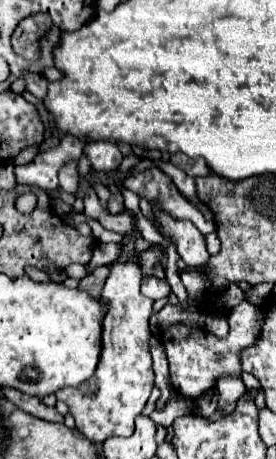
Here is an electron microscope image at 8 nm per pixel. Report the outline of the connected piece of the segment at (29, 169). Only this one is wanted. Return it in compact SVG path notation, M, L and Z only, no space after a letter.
M64 136L60 146L40 152L30 164L26 166L16 166L16 182L18 184L28 184L28 186L38 186L46 194L52 194L60 188L58 184L58 172L60 168L70 162L70 160L80 160L82 150L86 144L76 140L74 136Z

